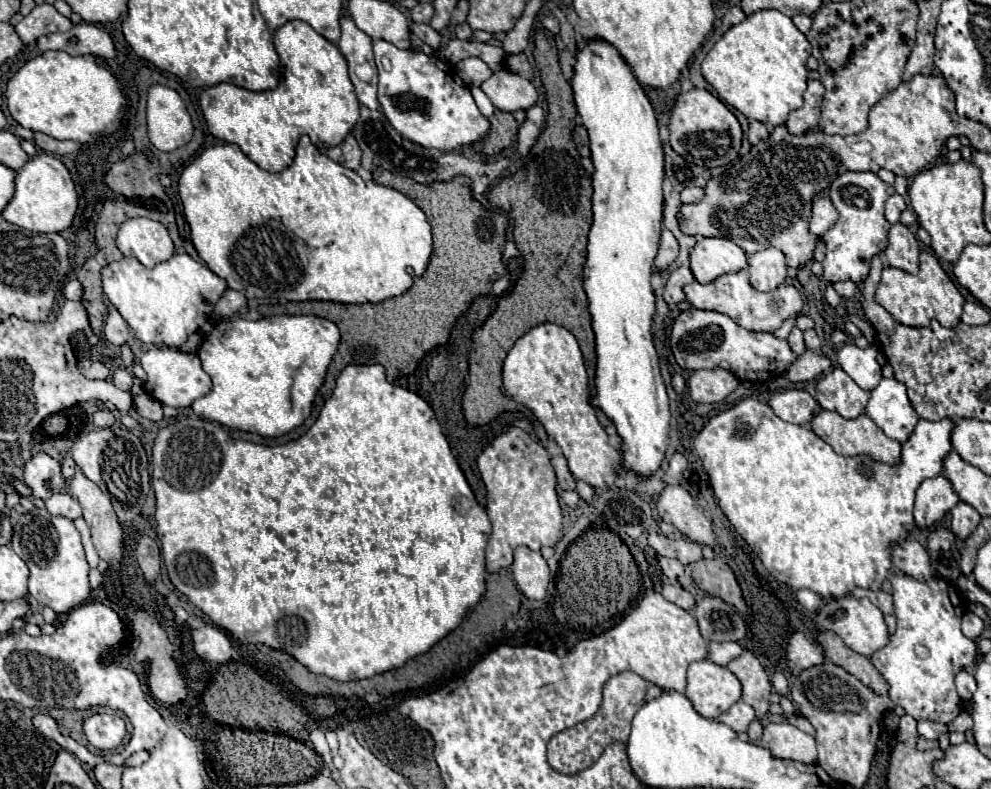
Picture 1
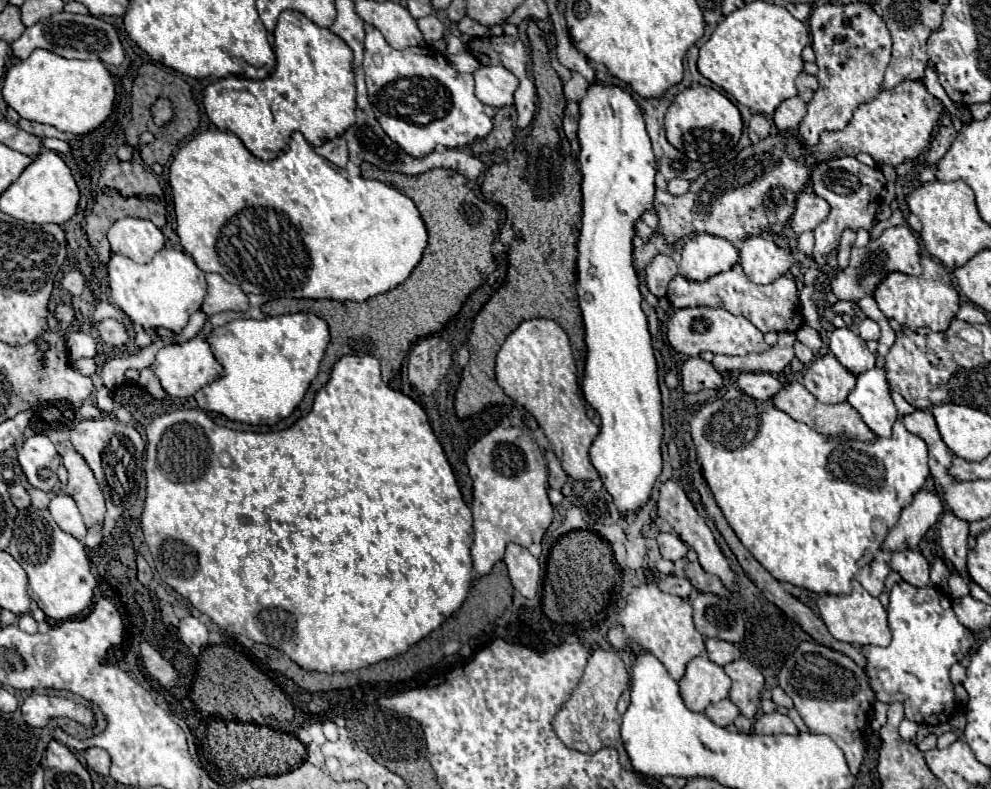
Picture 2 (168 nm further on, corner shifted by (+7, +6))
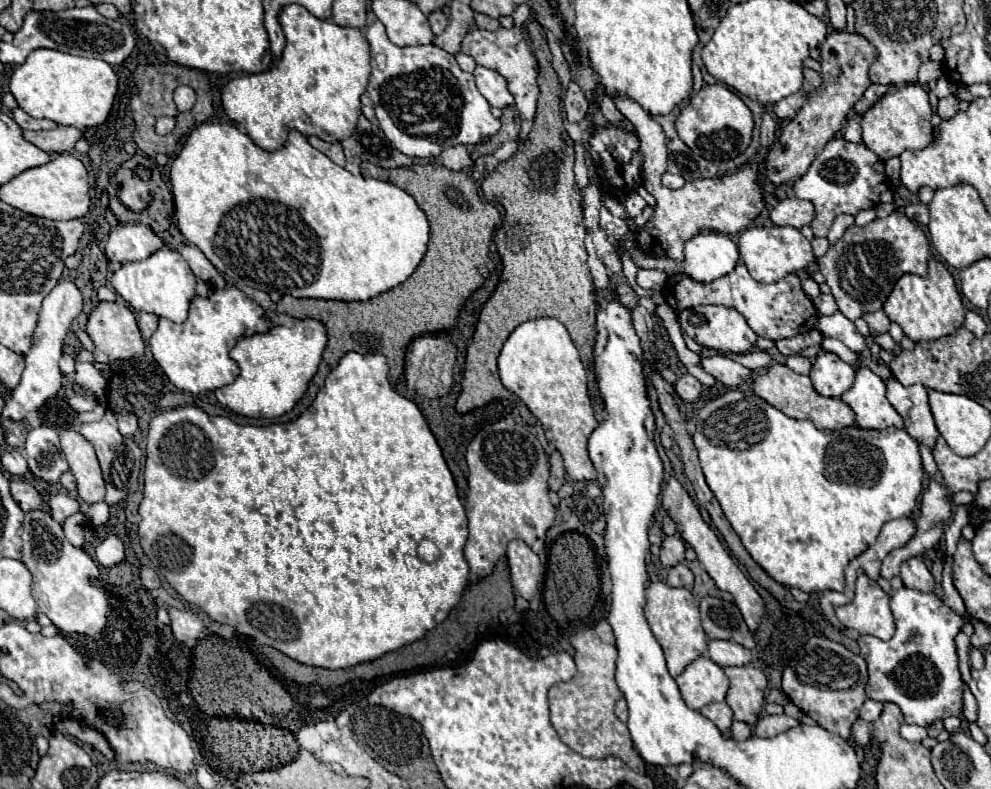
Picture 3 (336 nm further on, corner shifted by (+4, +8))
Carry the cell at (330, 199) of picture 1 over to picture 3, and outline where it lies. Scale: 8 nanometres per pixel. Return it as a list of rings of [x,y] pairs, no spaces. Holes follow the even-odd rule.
[[[203,123],[191,131],[187,137],[181,153],[175,157],[171,165],[171,189],[175,199],[175,215],[177,227],[193,245],[197,245],[203,255],[223,273],[223,277],[233,285],[247,285],[251,289],[259,289],[265,293],[279,293],[279,295],[293,295],[293,297],[315,297],[315,299],[339,299],[339,301],[367,301],[373,299],[399,283],[403,283],[419,265],[427,251],[429,239],[429,223],[425,213],[419,209],[415,199],[405,193],[403,189],[395,187],[393,183],[379,181],[379,179],[363,179],[355,177],[347,169],[335,165],[327,155],[313,149],[305,135],[299,131],[289,131],[287,143],[277,151],[265,151],[257,147],[247,133],[231,123]]]

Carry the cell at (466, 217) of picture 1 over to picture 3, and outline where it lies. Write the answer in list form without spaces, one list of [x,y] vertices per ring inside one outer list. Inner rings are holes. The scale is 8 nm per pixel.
[[[367,161],[361,163],[360,171],[363,177],[381,179],[405,189],[425,211],[431,225],[431,237],[417,273],[413,273],[405,285],[397,285],[397,289],[381,293],[381,297],[375,297],[373,301],[309,301],[285,295],[277,305],[277,313],[287,313],[297,319],[313,317],[321,321],[329,337],[323,361],[331,367],[335,367],[347,351],[363,355],[381,353],[387,357],[391,375],[397,379],[403,375],[403,355],[411,339],[423,333],[451,329],[463,303],[483,285],[485,279],[481,273],[486,271],[486,266],[481,265],[488,259],[489,243],[501,217],[491,203],[483,203],[479,199],[477,183],[465,171],[451,171],[439,163],[383,169]]]

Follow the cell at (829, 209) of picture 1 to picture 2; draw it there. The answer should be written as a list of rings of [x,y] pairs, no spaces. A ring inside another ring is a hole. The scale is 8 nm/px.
[[[800,193],[796,201],[796,213],[790,219],[790,229],[794,233],[804,233],[804,231],[814,231],[822,219],[830,213],[830,205],[824,199],[818,199],[814,193]]]

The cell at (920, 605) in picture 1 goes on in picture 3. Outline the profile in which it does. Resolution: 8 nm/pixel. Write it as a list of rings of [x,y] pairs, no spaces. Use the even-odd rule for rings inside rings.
[[[907,587],[893,591],[891,611],[897,631],[889,641],[881,641],[873,635],[863,635],[859,639],[861,657],[867,661],[869,671],[869,681],[865,685],[867,697],[881,703],[895,703],[909,725],[929,727],[935,719],[951,715],[963,717],[963,691],[967,685],[961,679],[953,641],[963,627],[963,619],[933,593]]]

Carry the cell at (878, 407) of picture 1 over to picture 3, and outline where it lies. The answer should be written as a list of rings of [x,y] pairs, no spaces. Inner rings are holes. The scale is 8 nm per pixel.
[[[867,367],[857,369],[857,379],[841,399],[853,409],[855,425],[861,429],[885,429],[897,427],[903,429],[901,415],[885,397],[885,381]]]

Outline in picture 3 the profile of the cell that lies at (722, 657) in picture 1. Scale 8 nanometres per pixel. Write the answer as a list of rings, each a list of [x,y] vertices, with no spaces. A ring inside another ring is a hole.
[[[709,641],[709,657],[719,667],[749,665],[753,659],[749,649],[733,643],[733,641]]]

